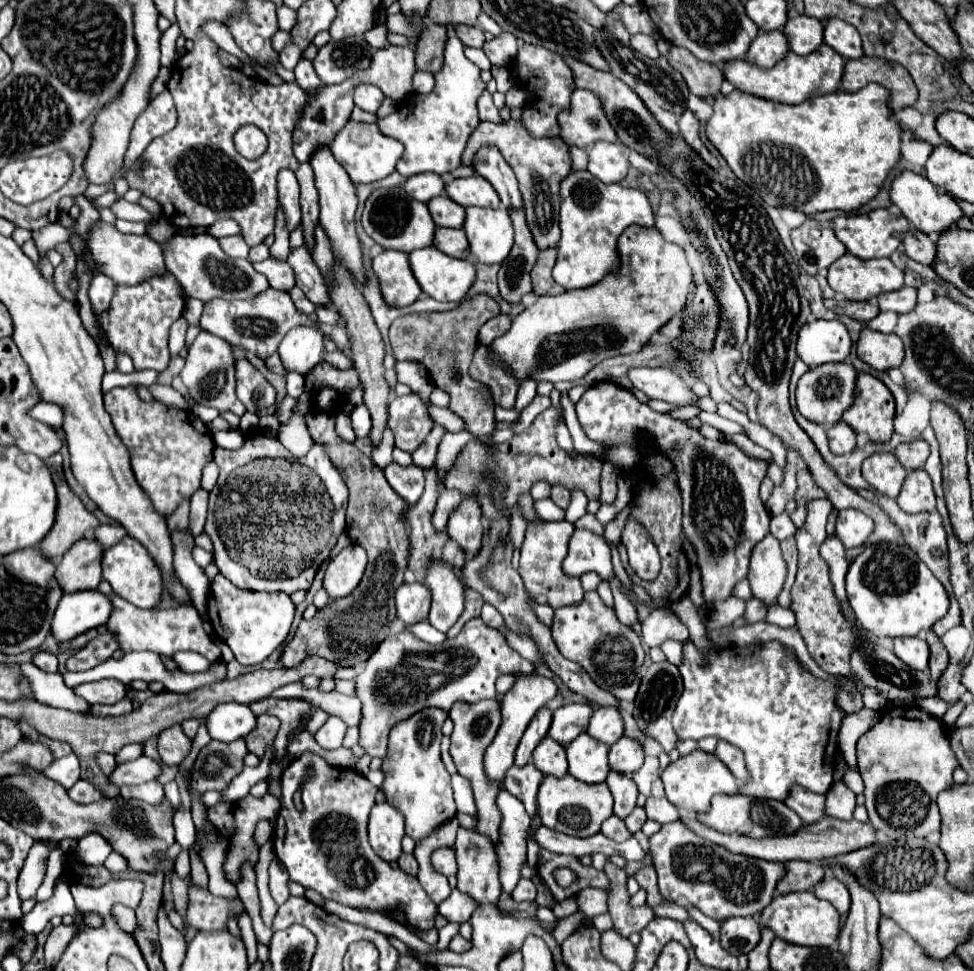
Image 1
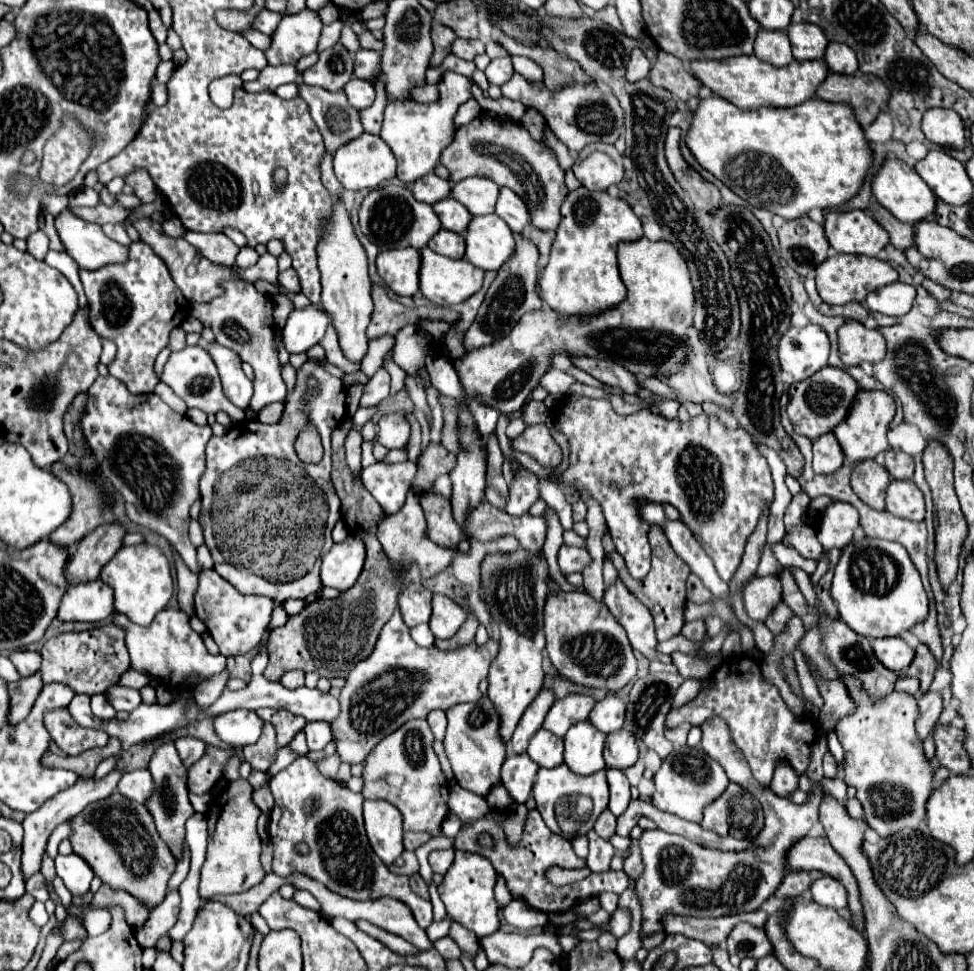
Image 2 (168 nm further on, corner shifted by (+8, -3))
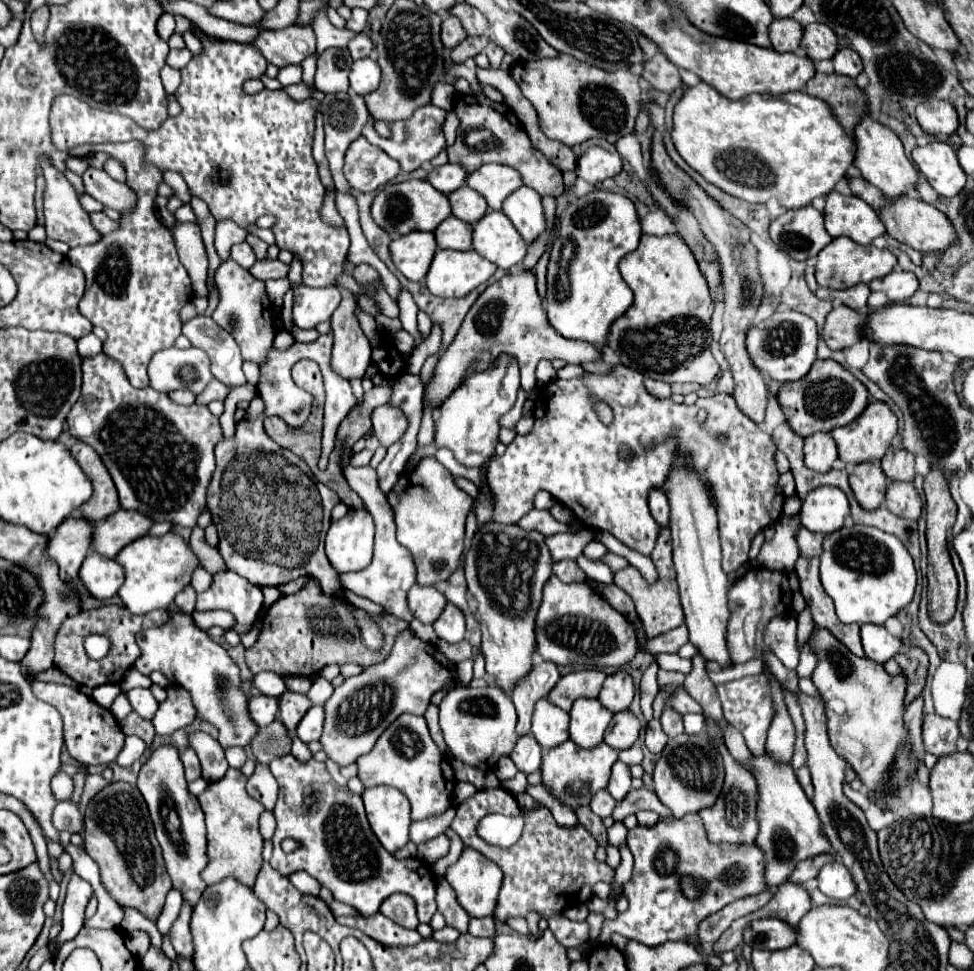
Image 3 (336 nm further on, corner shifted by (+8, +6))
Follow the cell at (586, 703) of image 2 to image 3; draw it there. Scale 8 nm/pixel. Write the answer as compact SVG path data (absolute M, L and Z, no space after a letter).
M595 669L573 671L557 681L555 689L551 689L551 693L547 695L547 701L551 701L563 711L571 711L571 705L579 697L597 697L605 677L607 677L605 673Z

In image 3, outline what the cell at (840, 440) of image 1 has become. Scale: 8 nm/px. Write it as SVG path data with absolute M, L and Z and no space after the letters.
M815 433L805 439L805 465L813 471L827 473L837 461L837 445L831 433Z

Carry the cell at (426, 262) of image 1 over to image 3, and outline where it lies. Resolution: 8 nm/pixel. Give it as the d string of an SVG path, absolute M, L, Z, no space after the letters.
M437 249L425 283L437 297L465 297L469 291L485 283L493 273L495 265L469 251L441 251Z

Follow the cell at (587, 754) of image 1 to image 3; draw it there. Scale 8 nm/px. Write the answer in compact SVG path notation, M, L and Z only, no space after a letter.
M577 699L573 703L569 739L581 749L595 749L605 735L605 729L613 717L609 709L605 709L597 699Z

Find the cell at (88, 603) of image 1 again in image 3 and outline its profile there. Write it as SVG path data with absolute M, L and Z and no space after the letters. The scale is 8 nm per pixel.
M89 553L79 569L83 587L99 601L111 599L123 585L123 569L113 559L105 559L97 553Z

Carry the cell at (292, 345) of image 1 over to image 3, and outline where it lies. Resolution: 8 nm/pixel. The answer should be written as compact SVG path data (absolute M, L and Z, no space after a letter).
M297 285L293 293L293 323L299 329L315 329L319 323L329 321L341 303L341 293L335 285L323 289Z

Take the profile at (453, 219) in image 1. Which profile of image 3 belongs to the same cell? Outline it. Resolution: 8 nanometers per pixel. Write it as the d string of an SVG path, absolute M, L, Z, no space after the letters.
M459 187L455 193L449 193L447 195L449 201L451 201L451 211L457 219L461 221L467 221L467 223L477 223L479 217L483 217L483 213L487 211L487 203L485 199L469 189L469 187Z

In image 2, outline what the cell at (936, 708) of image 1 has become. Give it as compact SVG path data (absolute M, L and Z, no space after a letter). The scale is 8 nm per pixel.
M899 678L899 680L895 682L895 690L919 694L919 680L917 680L917 678Z

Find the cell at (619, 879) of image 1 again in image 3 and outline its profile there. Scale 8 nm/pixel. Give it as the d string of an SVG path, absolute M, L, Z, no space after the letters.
M579 807L575 813L579 817L579 823L595 837L597 845L599 847L607 847L607 831L605 831L601 819L589 807Z

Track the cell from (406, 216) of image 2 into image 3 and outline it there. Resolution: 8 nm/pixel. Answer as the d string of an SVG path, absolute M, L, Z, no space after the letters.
M403 181L403 183L389 183L385 185L371 203L371 217L373 221L385 229L391 239L399 235L407 235L411 231L435 231L441 221L451 215L451 205L447 195L439 193L427 181Z

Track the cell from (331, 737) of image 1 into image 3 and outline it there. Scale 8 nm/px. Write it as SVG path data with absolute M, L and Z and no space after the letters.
M311 707L305 717L301 719L301 723L297 725L297 735L301 741L311 743L317 741L321 737L321 729L323 729L323 707Z

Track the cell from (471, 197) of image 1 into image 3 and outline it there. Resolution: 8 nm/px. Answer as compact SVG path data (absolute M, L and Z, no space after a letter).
M481 165L481 169L475 169L473 173L467 175L467 185L471 189L475 189L477 193L481 193L489 205L489 209L501 211L501 203L503 199L515 191L517 187L521 187L521 175L507 167L507 165Z

